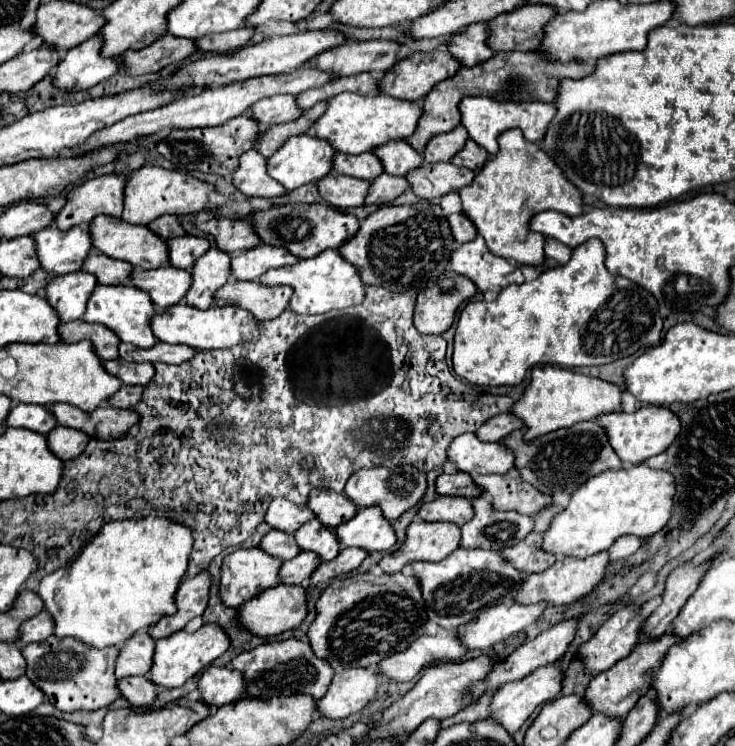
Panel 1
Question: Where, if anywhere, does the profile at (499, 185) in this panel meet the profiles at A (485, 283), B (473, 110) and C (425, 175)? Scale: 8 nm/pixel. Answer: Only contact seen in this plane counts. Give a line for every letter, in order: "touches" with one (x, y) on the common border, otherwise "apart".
A: touches (496, 254)
B: touches (521, 132)
C: touches (468, 184)

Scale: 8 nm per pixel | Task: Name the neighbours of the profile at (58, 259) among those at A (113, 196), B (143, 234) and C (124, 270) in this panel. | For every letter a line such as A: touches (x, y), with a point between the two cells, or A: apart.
A: touches (69, 228)
B: touches (91, 239)
C: touches (86, 258)

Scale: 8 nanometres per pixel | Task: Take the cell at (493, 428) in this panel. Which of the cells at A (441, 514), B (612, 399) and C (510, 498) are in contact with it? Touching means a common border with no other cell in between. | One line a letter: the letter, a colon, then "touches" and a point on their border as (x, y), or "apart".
A: apart
B: touches (519, 418)
C: apart

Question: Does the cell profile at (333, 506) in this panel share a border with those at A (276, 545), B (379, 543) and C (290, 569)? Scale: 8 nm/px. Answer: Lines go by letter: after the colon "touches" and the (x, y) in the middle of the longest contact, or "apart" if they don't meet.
A: apart
B: touches (349, 519)
C: apart

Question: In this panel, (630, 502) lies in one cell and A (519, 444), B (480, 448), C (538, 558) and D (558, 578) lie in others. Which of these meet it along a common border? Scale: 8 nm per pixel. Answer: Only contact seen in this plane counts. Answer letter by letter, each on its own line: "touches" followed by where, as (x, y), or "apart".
A: touches (594, 476)
B: apart
C: touches (543, 547)
D: touches (581, 557)

